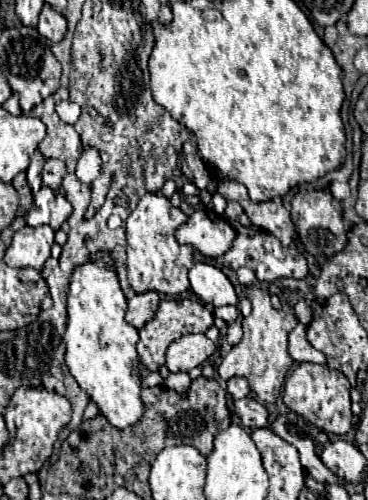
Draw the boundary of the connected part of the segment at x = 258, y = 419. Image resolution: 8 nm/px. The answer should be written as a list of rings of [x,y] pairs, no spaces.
[[[252,397],[234,401],[234,411],[238,413],[242,425],[246,425],[250,429],[260,429],[260,427],[268,425],[268,415],[270,415],[268,409]]]

